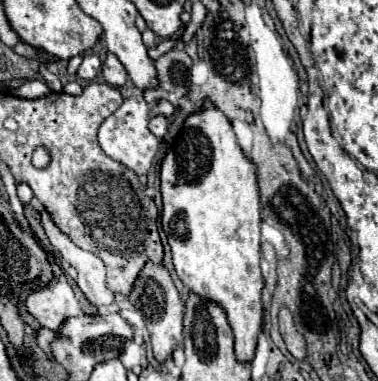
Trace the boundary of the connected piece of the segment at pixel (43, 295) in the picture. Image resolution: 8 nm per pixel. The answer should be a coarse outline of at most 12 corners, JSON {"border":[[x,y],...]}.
{"border":[[66,277],[30,293],[26,307],[54,333],[80,303]]}

